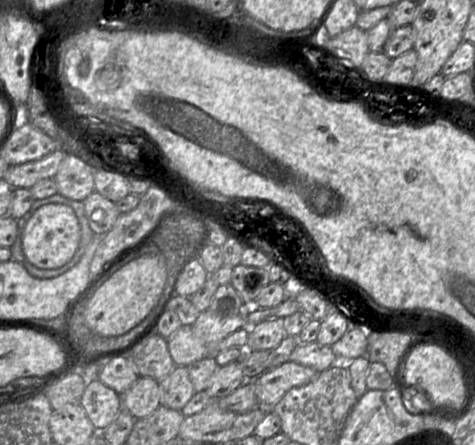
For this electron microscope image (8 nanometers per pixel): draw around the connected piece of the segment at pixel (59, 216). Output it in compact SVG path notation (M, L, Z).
M48 203L36 209L26 222L21 238L22 252L27 262L40 269L56 269L68 263L80 242L78 219L67 205Z

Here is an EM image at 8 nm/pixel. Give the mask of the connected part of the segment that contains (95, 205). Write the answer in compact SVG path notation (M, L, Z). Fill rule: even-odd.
M93 191L83 203L89 226L95 236L108 233L121 214L115 202L97 191Z

